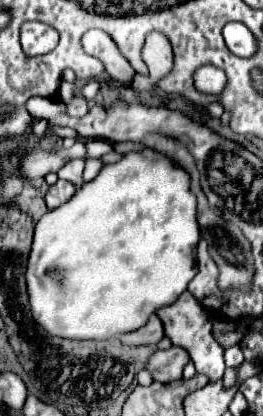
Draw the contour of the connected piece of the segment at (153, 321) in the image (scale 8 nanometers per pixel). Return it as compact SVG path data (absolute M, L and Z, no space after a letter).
M150 316L148 324L134 330L134 332L128 332L128 334L122 334L120 340L122 344L128 344L128 346L144 346L144 344L158 344L164 336L164 328L162 328L162 322L158 320L158 316Z

